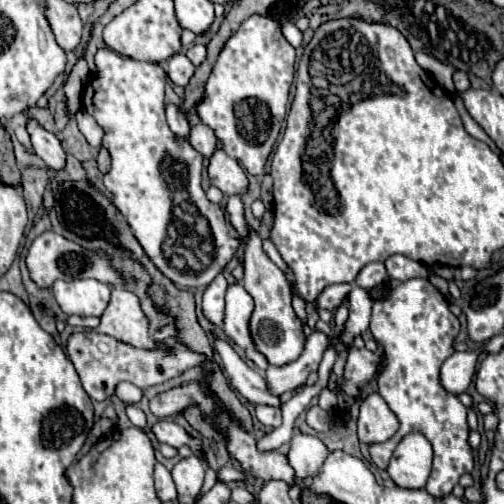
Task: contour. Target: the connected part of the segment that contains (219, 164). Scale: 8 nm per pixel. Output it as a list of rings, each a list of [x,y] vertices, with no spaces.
[[[220,148],[210,158],[208,174],[212,186],[220,188],[226,196],[244,196],[248,192],[248,174],[234,158],[226,156],[226,152]]]

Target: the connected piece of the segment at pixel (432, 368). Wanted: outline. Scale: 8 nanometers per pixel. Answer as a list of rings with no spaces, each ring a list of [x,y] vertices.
[[[406,280],[396,290],[392,290],[392,294],[388,298],[374,302],[370,330],[374,334],[374,340],[384,348],[384,356],[386,356],[384,368],[378,374],[378,392],[384,398],[384,402],[388,404],[388,408],[400,420],[400,430],[388,442],[382,442],[380,446],[376,446],[376,444],[370,446],[372,462],[378,468],[386,468],[398,442],[410,432],[420,432],[428,438],[428,442],[434,448],[434,464],[432,464],[432,474],[428,478],[428,484],[426,484],[426,492],[432,494],[434,498],[446,498],[452,492],[452,488],[458,484],[460,476],[474,470],[474,452],[468,442],[468,434],[470,434],[468,420],[466,420],[468,410],[458,400],[458,396],[450,394],[440,384],[440,366],[444,364],[446,358],[450,358],[454,354],[452,342],[460,330],[460,322],[450,312],[448,302],[444,300],[442,292],[438,288],[434,288],[428,280]]]

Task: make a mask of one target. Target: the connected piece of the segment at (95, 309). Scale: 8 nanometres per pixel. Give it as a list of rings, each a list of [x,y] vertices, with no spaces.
[[[56,280],[52,290],[62,312],[68,316],[100,316],[110,302],[110,286],[98,280]]]

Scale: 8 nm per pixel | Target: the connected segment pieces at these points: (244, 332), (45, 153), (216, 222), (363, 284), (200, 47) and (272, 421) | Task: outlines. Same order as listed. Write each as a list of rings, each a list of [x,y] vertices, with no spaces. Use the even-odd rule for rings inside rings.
[[[234,282],[226,290],[226,314],[224,314],[224,332],[230,340],[234,340],[238,346],[242,346],[250,360],[262,370],[266,370],[266,358],[256,352],[250,332],[248,332],[248,320],[254,310],[254,300],[246,292],[246,288],[240,282]]]
[[[36,118],[26,120],[26,130],[30,134],[30,142],[34,146],[34,152],[54,170],[60,170],[66,164],[64,148],[60,146],[60,140],[48,132]]]
[[[100,48],[96,52],[94,62],[96,62],[96,68],[90,74],[90,80],[84,88],[82,104],[84,104],[84,110],[90,116],[94,116],[96,122],[106,132],[102,146],[110,150],[112,168],[104,176],[104,186],[112,194],[114,206],[120,210],[120,214],[124,214],[134,236],[142,244],[144,252],[166,278],[170,278],[174,284],[184,286],[188,290],[208,286],[216,278],[216,274],[220,274],[222,268],[234,258],[242,242],[230,236],[224,210],[218,204],[212,204],[200,186],[200,172],[202,172],[204,158],[198,152],[194,152],[194,148],[186,140],[178,140],[166,124],[166,116],[164,116],[166,72],[162,70],[160,64],[136,62],[108,48]],[[166,160],[186,164],[186,186],[184,186],[184,194],[180,196],[174,194],[168,186],[170,182],[168,182],[168,176],[164,174]]]
[[[370,262],[360,270],[360,274],[358,274],[358,278],[354,282],[356,282],[356,286],[360,286],[364,290],[372,290],[374,286],[382,284],[384,278],[386,278],[384,264],[382,262]]]
[[[196,42],[194,46],[190,46],[190,48],[186,50],[186,56],[188,56],[188,60],[190,60],[194,66],[198,66],[198,64],[206,58],[206,46],[204,46],[202,42]]]
[[[256,406],[256,418],[268,428],[282,424],[282,414],[280,414],[280,408],[276,406]]]

